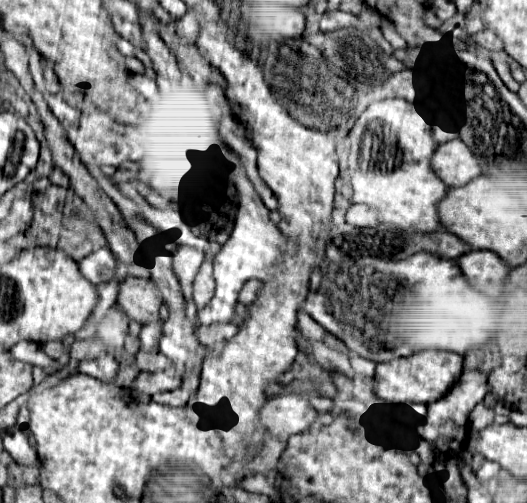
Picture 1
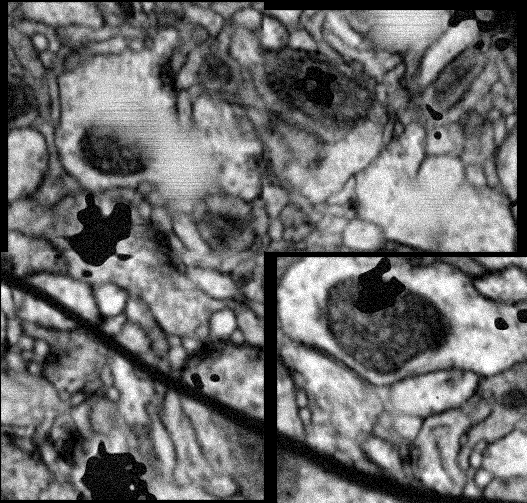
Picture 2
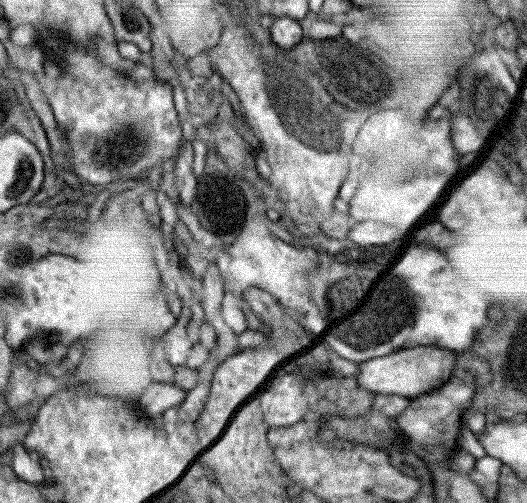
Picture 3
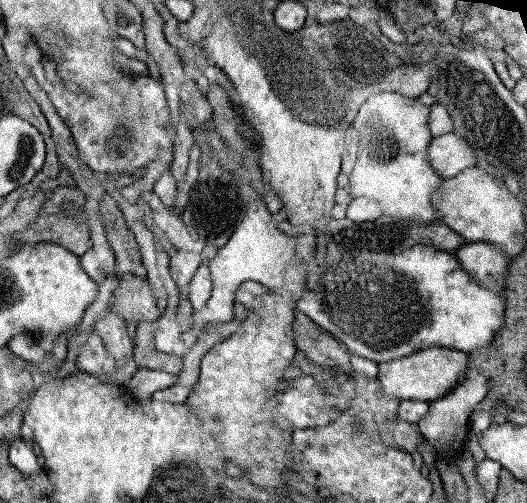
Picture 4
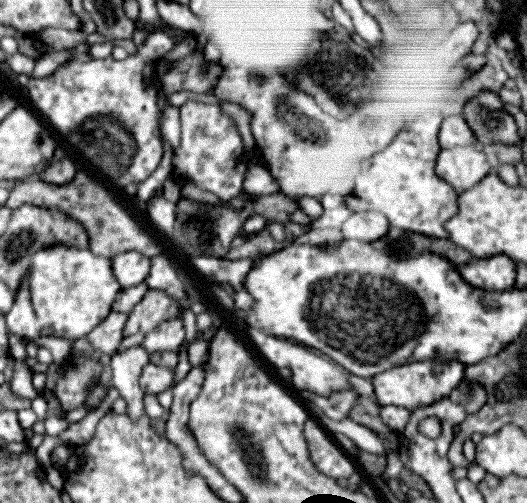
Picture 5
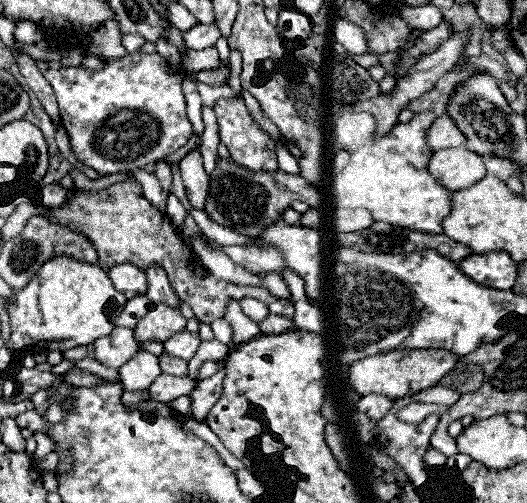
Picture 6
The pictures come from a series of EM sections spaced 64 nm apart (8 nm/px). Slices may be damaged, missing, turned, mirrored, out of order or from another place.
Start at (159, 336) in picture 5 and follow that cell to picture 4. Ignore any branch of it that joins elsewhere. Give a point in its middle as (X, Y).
(169, 333)

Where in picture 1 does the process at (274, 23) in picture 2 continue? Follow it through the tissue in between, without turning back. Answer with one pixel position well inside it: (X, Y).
(290, 23)

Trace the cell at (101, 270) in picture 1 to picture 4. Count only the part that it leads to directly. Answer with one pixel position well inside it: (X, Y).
(99, 262)

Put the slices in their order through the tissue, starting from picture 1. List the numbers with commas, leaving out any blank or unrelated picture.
1, 4, 3, 6, 5, 2

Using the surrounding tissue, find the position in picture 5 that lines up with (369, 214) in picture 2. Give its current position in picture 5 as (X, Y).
(377, 204)

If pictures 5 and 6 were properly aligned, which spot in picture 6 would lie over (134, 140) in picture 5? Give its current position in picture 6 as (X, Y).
(165, 123)

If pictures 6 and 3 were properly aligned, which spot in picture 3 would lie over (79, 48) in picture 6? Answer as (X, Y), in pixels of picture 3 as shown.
(77, 51)

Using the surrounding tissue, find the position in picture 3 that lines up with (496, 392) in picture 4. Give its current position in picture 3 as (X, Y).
(486, 389)

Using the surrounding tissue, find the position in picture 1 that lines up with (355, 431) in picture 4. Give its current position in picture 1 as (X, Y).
(350, 434)

